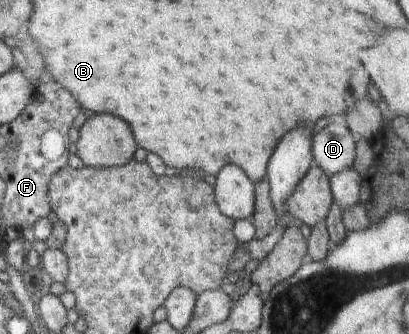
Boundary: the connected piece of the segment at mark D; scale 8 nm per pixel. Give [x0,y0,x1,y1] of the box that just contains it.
[311,121,356,178]

